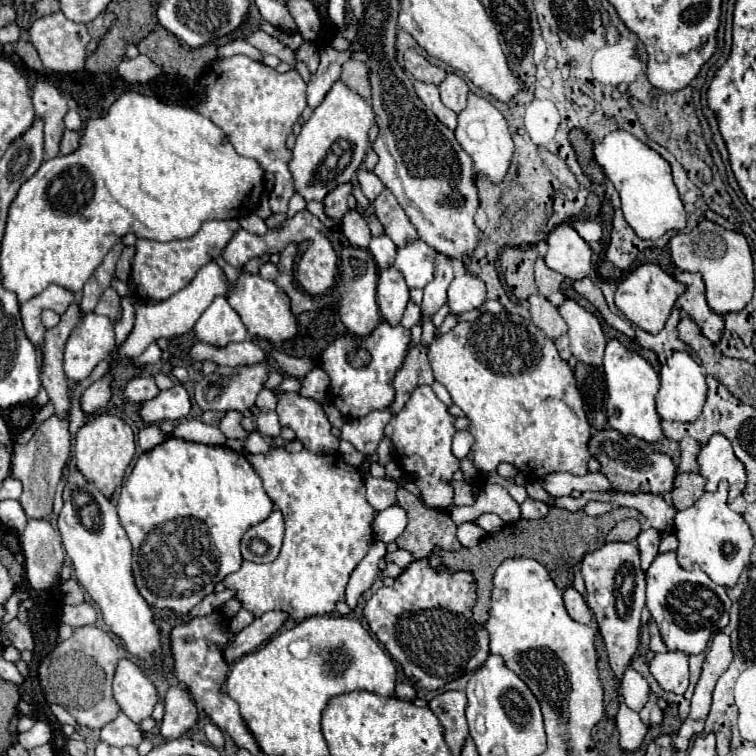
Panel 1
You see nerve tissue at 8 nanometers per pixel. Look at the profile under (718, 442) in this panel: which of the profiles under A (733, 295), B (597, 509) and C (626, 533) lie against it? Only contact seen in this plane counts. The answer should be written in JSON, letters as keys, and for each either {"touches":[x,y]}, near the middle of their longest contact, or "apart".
{"A":"apart","B":"apart","C":"apart"}

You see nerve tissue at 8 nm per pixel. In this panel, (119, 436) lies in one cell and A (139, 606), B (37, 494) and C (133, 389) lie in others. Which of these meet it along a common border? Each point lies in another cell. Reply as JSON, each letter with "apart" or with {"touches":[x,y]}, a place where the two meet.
{"A":{"touches":[87,479]},"B":{"touches":[72,447]},"C":"apart"}

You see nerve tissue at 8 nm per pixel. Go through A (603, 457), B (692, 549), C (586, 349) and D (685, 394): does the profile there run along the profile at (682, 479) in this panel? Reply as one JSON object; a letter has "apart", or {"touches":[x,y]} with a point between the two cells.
{"A":{"touches":[673,481]},"B":{"touches":[692,503]},"C":"apart","D":"apart"}

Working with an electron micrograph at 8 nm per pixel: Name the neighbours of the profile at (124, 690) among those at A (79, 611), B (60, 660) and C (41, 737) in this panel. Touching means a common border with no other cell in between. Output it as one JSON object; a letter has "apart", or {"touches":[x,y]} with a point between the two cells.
{"A":"apart","B":{"touches":[111,684]},"C":"apart"}

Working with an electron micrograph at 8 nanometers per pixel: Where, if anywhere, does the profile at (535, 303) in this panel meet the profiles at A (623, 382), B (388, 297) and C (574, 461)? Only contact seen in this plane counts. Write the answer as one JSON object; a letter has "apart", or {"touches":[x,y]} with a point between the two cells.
{"A":"apart","B":"apart","C":{"touches":[539,328]}}

